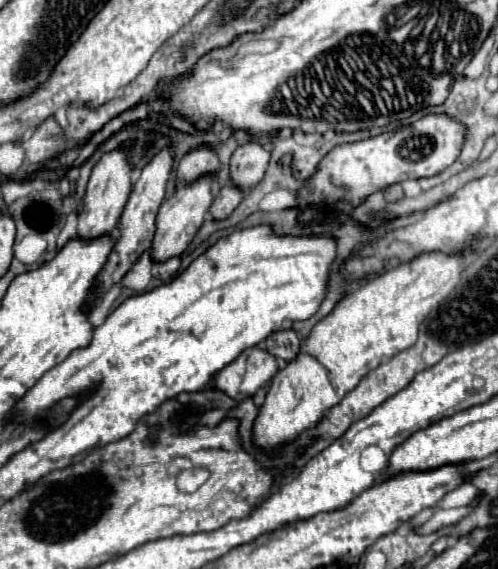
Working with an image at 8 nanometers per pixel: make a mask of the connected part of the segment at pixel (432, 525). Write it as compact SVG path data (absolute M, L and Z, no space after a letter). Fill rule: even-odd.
M473 500L469 506L451 508L451 510L439 510L439 508L437 508L437 510L433 512L433 516L431 516L425 524L421 524L421 526L417 528L417 532L419 532L419 534L431 534L431 532L441 530L441 528L445 528L445 526L449 526L449 524L459 522L463 516L467 516L467 514L473 510L475 502L477 502L477 500Z

